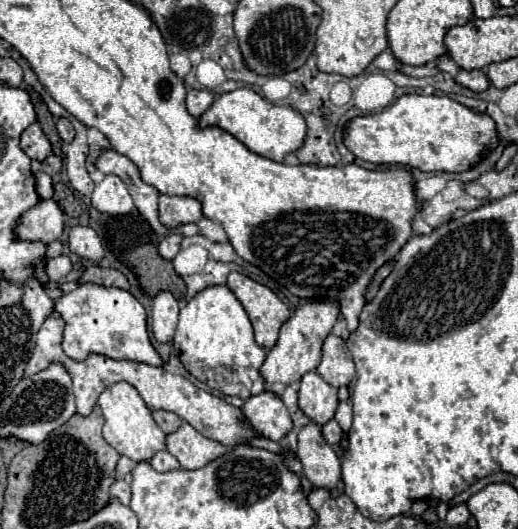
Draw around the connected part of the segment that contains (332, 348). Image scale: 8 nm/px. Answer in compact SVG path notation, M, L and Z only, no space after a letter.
M328 335L322 351L324 351L324 355L316 369L318 375L332 387L350 385L356 371L354 371L354 361L350 357L350 351L348 351L344 339L340 339L336 335Z

